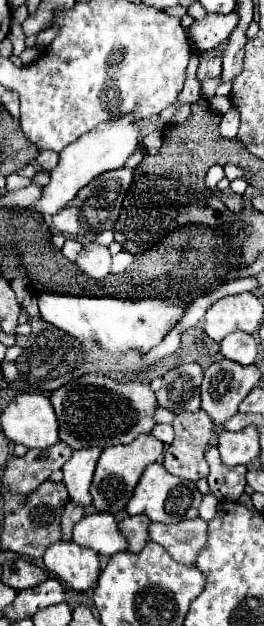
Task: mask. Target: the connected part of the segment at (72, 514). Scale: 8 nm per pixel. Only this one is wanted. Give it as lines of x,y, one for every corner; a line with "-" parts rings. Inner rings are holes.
71,500
65,504
63,522
61,522
61,528
63,528
63,536
61,536
61,540
65,540
65,542
69,542
69,540
71,540
73,524
75,524
79,518
83,518
83,514
85,514
85,508
83,508
83,506
79,506
79,504
71,502

